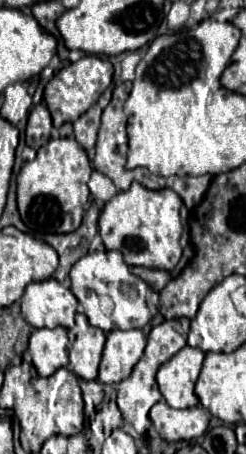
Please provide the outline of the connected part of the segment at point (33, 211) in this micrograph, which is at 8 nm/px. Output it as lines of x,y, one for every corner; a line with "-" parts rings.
51,139
37,151
37,157
23,165
17,177
17,205
23,223
39,233
71,233
81,225
83,201
89,201
87,181
91,165
87,153
75,139

